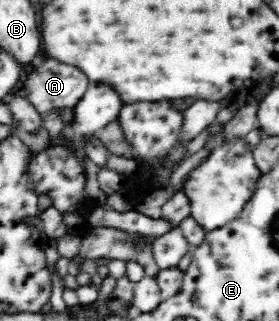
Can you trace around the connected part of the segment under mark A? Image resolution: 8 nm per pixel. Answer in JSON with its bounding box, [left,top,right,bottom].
[25,58,89,116]

